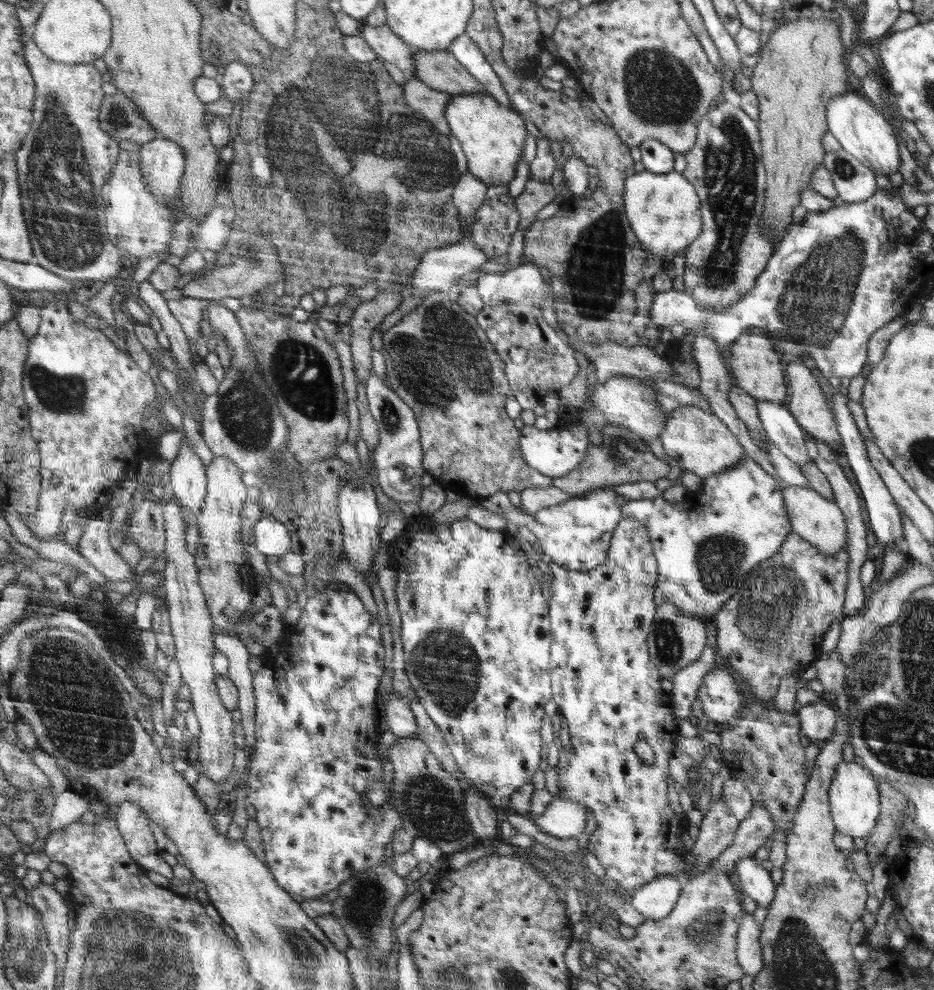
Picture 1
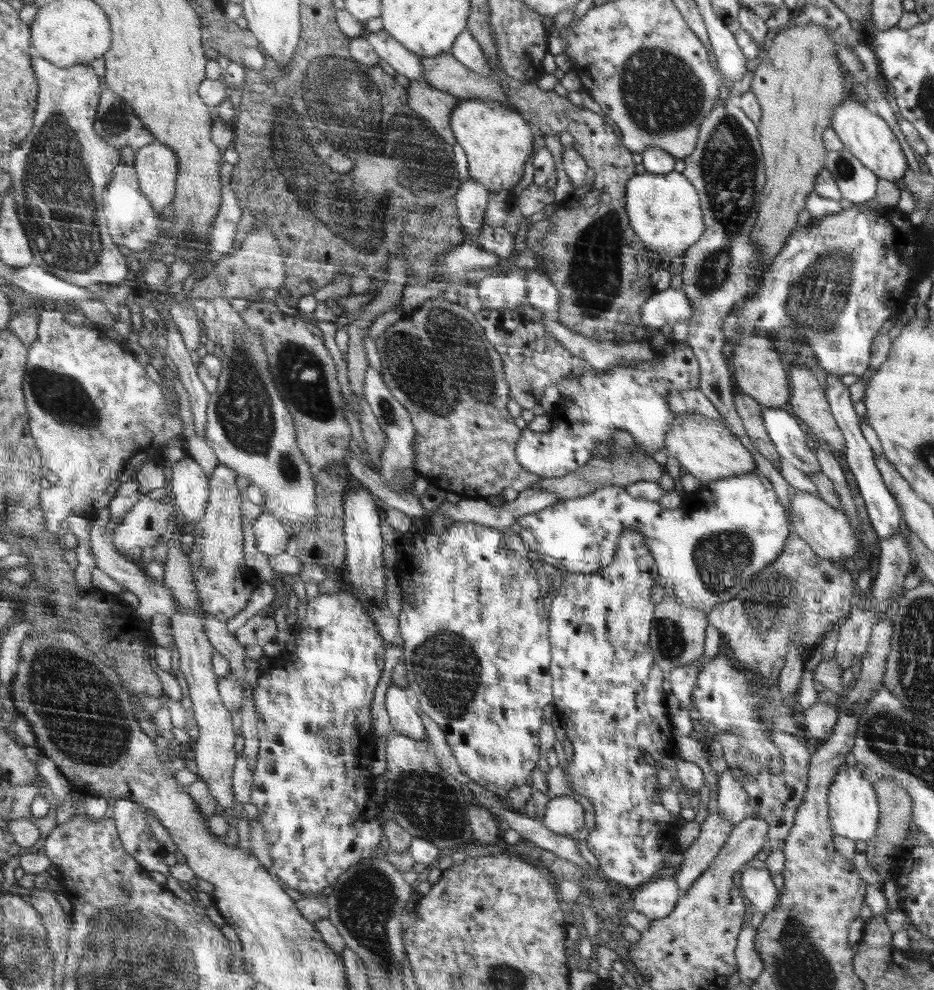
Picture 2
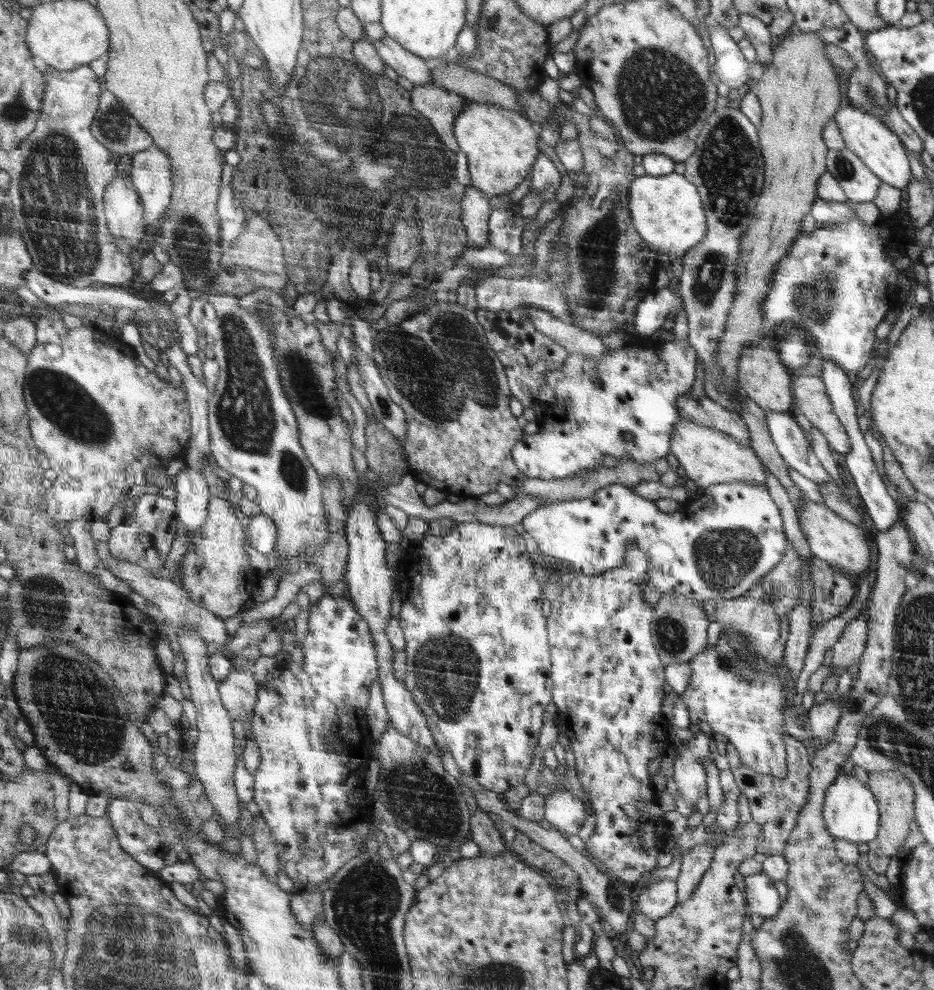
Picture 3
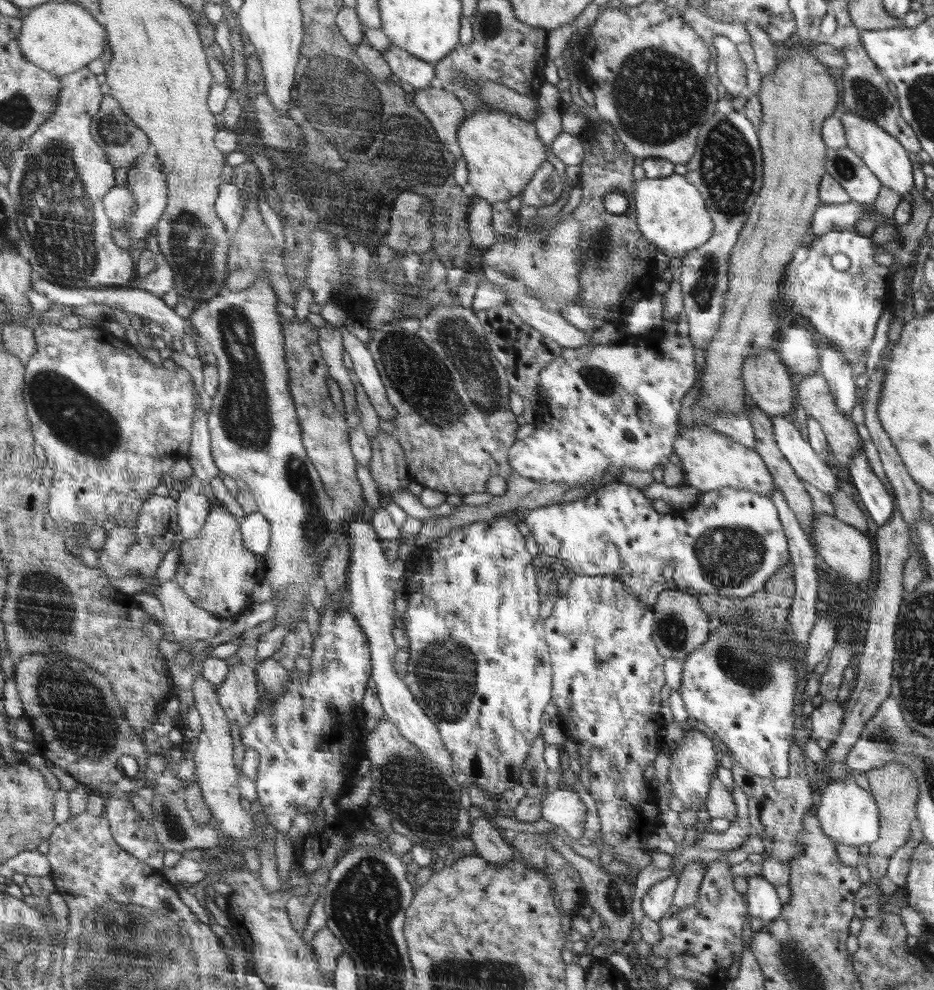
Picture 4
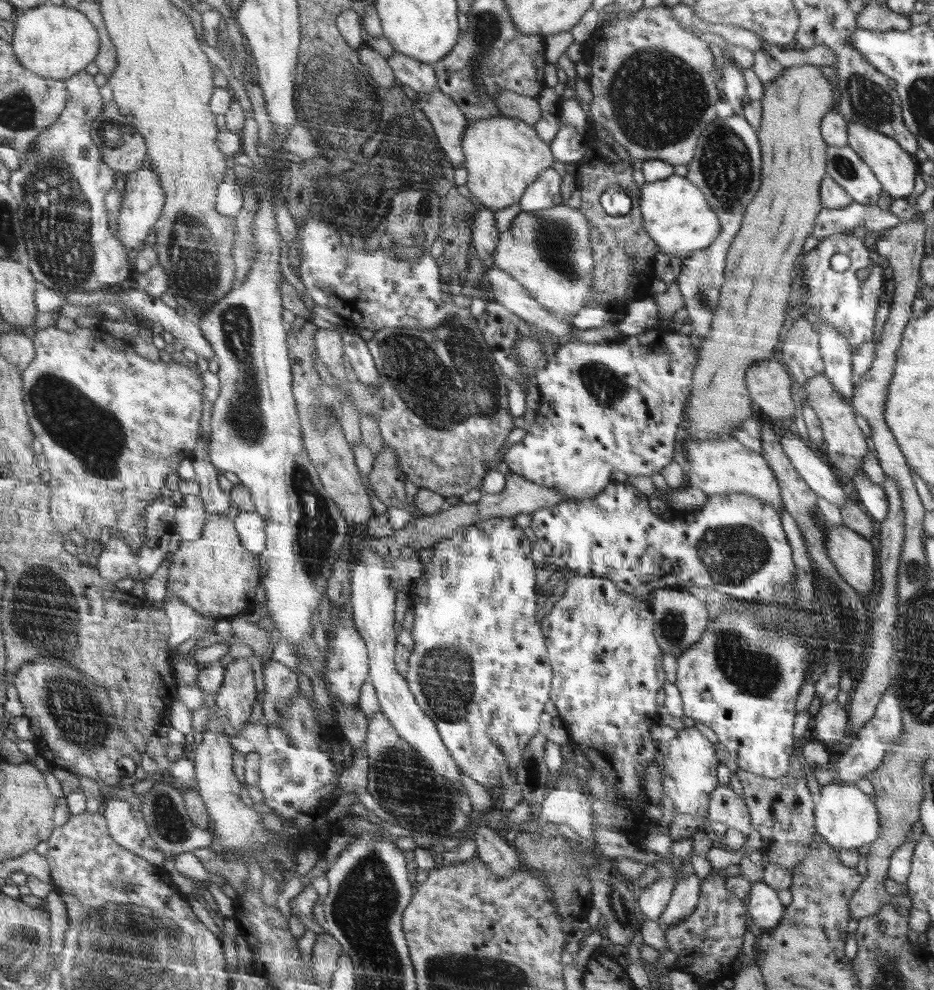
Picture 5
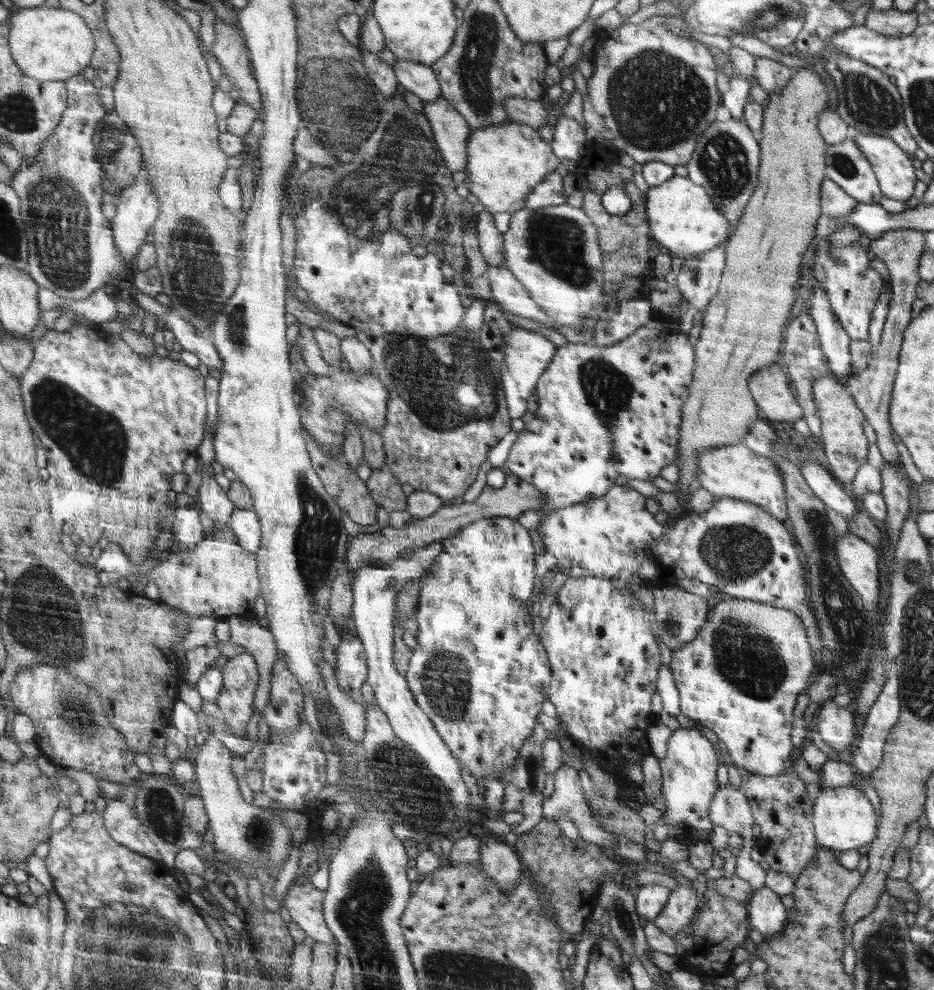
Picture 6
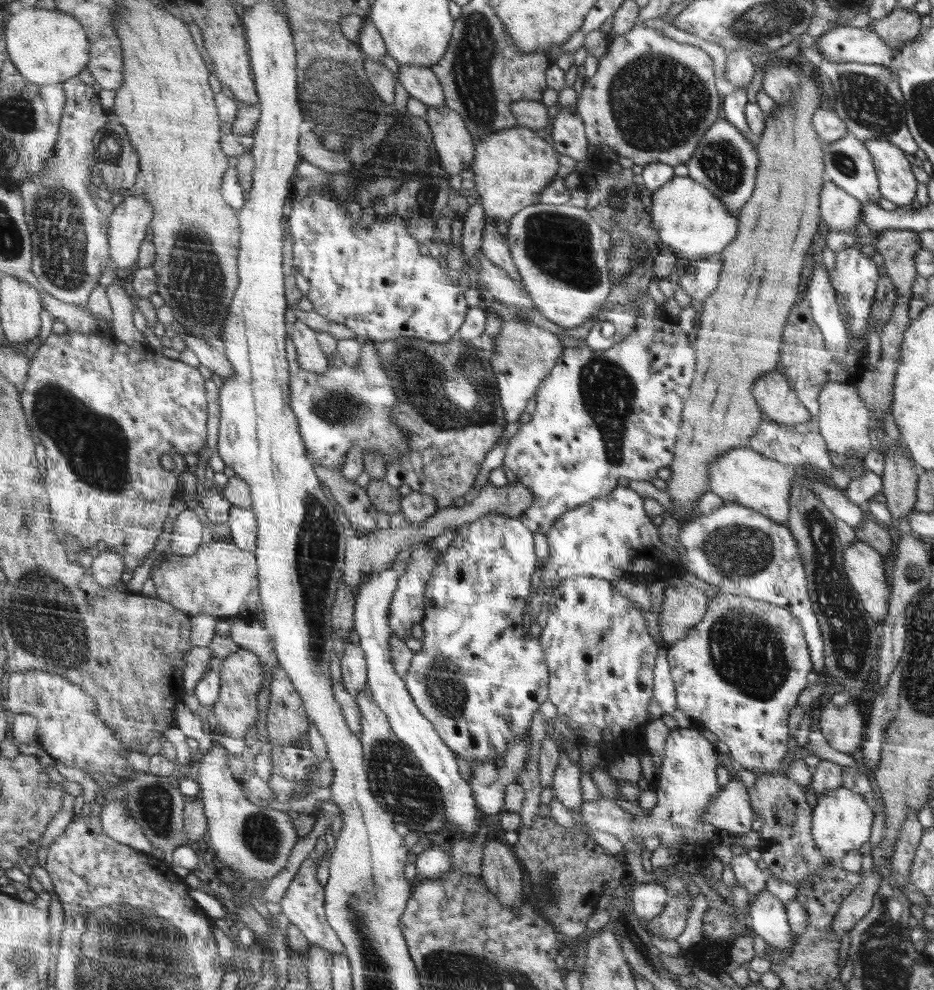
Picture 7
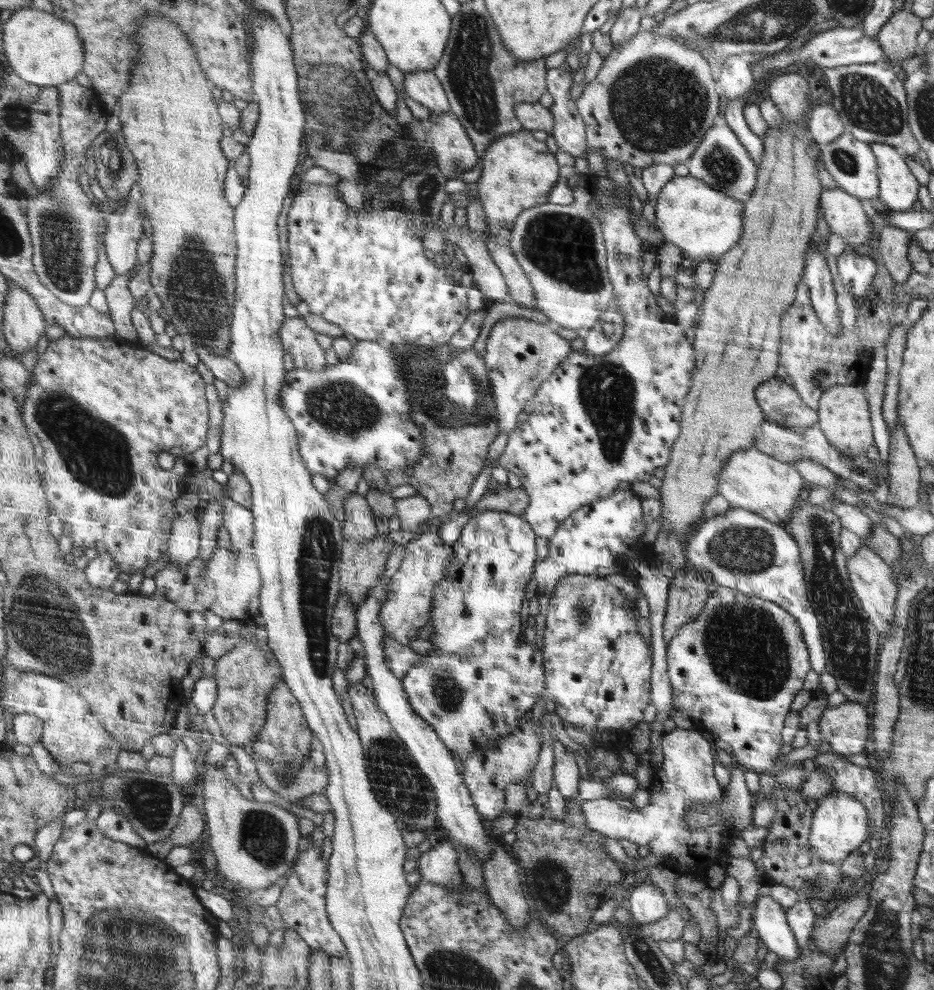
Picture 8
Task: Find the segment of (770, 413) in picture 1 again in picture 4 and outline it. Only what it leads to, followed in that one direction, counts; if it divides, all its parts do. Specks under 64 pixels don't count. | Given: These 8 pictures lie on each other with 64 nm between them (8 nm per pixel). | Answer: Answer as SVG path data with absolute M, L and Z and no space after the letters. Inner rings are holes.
M778 415L770 416L770 419L777 445L799 478L809 482L826 496L840 489L836 475L830 471L830 466L818 458L810 443L802 438L793 418Z

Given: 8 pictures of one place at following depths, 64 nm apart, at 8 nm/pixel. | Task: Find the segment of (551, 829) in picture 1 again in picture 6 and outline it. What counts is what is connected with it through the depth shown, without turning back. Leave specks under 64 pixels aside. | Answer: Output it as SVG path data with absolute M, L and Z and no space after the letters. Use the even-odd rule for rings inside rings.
M561 765L555 773L554 792L549 799L544 800L542 812L548 820L558 814L566 814L578 828L580 838L613 850L614 846L619 844L616 834L602 832L602 828L598 828L598 824L592 820L586 798L582 796L578 773L578 770L568 765Z

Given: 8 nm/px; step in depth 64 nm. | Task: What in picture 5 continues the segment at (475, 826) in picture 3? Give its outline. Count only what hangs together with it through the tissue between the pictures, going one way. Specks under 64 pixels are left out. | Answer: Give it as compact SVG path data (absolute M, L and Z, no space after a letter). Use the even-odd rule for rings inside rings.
M478 824L473 840L476 842L477 856L499 877L511 875L520 868L516 850L508 842L504 842L492 828Z

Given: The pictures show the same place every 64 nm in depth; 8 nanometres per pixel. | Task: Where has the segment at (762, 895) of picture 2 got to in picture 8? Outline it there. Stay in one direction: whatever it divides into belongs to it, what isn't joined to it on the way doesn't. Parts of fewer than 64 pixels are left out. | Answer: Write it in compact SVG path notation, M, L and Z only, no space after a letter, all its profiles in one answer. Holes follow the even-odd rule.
M770 895L755 902L753 921L759 940L780 959L792 960L799 955L800 946L787 923L785 910Z

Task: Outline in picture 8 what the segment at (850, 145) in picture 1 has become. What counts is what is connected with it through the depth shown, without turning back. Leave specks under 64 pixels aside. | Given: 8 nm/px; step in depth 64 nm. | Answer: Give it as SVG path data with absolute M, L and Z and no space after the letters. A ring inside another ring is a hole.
M871 144L877 156L877 170L880 172L879 199L891 211L904 212L918 200L918 180L908 170L904 158L888 144Z

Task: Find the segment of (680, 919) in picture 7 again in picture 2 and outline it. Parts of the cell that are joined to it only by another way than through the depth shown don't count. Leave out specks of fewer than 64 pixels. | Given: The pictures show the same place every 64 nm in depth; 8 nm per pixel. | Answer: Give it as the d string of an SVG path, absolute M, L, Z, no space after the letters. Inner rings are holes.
M720 813L708 815L701 824L700 836L694 844L682 852L684 861L676 872L681 896L689 890L693 882L712 864L714 858L733 833L733 824Z

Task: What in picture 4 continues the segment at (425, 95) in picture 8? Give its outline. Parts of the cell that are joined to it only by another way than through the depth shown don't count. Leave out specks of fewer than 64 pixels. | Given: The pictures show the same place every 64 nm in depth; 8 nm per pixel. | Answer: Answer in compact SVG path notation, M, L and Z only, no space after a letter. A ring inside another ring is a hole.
M390 43L388 49L382 51L381 55L389 64L392 74L410 84L415 90L424 90L436 84L435 65L437 62L419 59L416 55L396 46L396 43Z

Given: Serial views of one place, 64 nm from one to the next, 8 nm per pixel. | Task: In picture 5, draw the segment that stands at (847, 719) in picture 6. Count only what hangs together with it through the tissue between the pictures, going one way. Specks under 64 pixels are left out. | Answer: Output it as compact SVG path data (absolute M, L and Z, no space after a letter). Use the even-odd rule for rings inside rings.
M836 701L823 704L811 719L810 737L827 747L842 742L848 734L848 715Z

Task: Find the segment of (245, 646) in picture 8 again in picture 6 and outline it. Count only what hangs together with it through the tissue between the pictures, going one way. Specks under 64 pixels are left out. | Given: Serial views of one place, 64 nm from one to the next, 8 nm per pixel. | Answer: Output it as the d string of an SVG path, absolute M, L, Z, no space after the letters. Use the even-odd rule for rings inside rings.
M242 654L231 658L223 668L225 685L217 704L231 732L236 737L246 737L248 721L254 714L255 693L259 683L259 670L255 658Z

